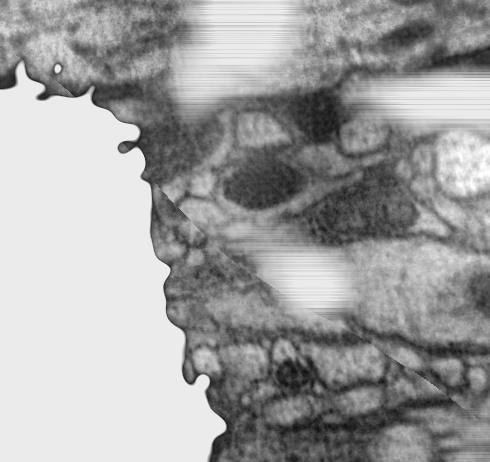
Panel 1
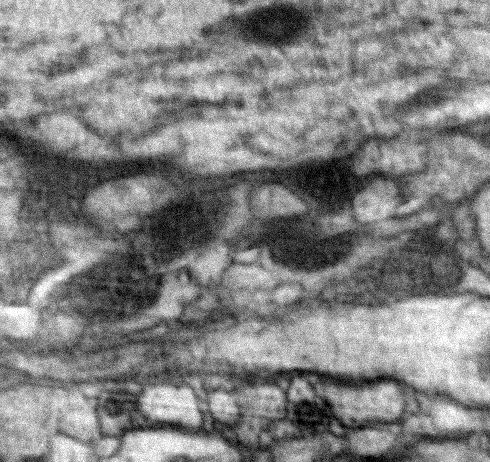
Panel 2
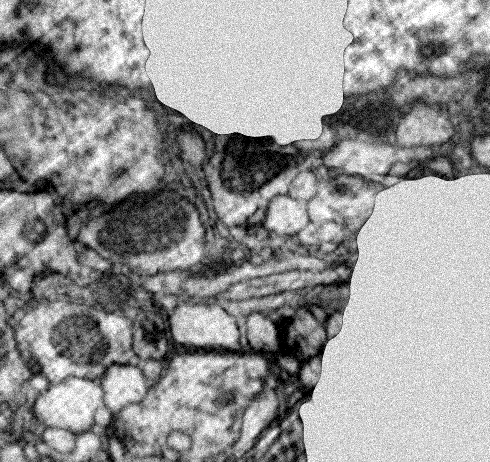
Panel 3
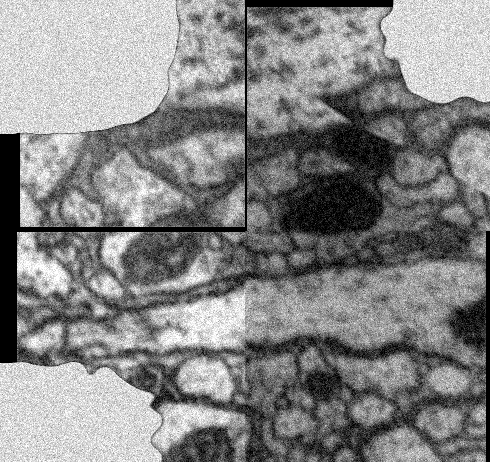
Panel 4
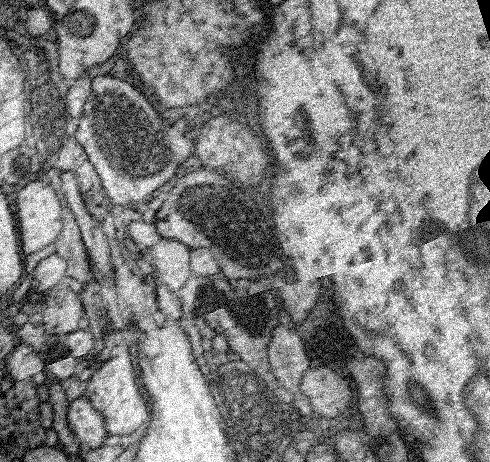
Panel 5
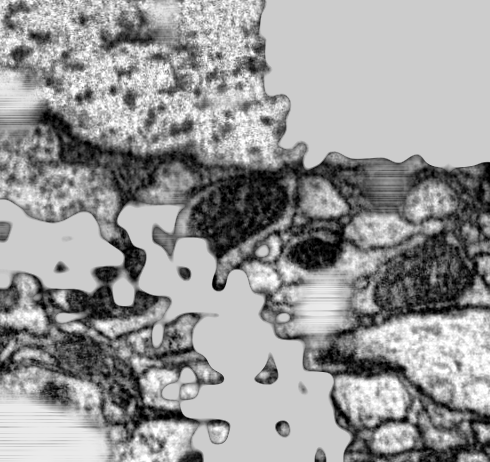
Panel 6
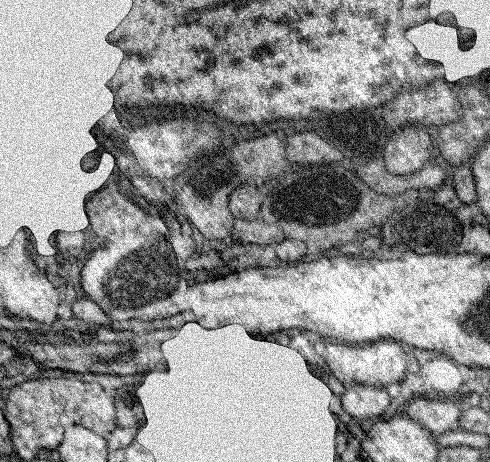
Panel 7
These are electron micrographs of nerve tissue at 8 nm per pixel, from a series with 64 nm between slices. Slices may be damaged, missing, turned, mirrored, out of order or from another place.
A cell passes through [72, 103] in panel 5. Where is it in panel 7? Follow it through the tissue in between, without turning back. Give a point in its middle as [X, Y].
[84, 310]

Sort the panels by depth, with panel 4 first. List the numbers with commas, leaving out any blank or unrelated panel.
4, 7, 2, 1, 5, 6, 3

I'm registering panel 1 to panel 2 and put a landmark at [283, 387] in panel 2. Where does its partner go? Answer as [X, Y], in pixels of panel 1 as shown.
[267, 346]

